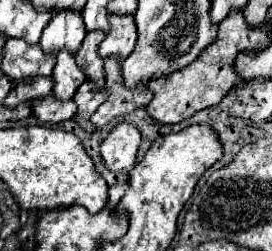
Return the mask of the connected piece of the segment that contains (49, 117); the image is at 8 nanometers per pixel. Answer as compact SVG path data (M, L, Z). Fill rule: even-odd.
M48 95L48 97L40 97L40 99L32 101L32 113L40 121L56 125L56 123L62 123L62 121L68 121L68 119L74 117L76 103L72 99L70 101L60 101L54 95Z

